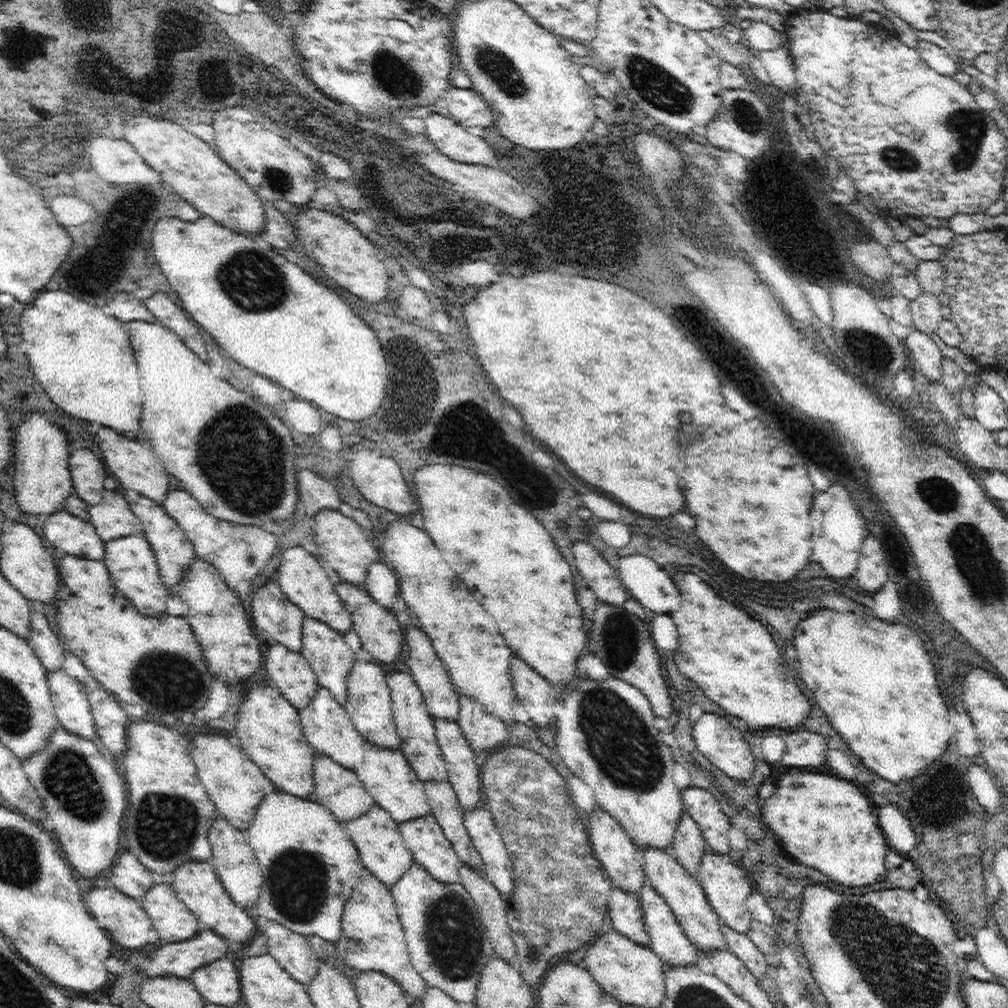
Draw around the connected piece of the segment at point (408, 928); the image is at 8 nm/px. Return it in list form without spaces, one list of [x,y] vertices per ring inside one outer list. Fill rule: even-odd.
[[[414,864],[401,881],[391,888],[391,895],[403,926],[404,941],[413,968],[426,980],[428,988],[443,990],[455,1002],[472,1007],[480,978],[490,960],[495,958],[495,951],[488,939],[479,910],[463,884],[435,882],[420,865]]]

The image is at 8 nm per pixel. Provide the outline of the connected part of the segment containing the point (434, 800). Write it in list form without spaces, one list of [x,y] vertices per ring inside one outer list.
[[[428,782],[425,787],[433,816],[457,853],[461,861],[460,867],[466,867],[468,871],[482,875],[484,873],[482,857],[470,839],[466,827],[467,813],[460,806],[453,786],[450,782],[444,784]]]

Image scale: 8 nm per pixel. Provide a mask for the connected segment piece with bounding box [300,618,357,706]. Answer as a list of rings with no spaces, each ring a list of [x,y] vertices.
[[[306,618],[301,632],[300,653],[312,668],[317,686],[325,688],[340,706],[346,706],[348,678],[350,678],[350,673],[353,672],[357,659],[354,652],[346,645],[344,636],[328,628],[327,624]]]

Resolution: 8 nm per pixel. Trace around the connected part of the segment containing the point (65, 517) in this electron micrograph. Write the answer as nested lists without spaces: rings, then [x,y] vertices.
[[[66,511],[45,520],[43,530],[54,548],[87,562],[103,562],[105,543],[99,539],[92,524],[86,524]]]

